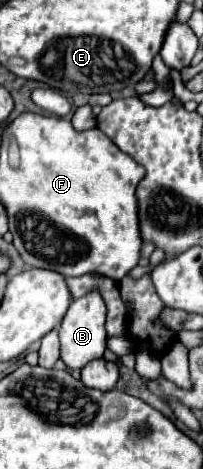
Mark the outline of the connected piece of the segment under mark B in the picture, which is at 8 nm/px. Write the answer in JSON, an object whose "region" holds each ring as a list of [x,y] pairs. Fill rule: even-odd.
{"region":[[[93,290],[91,294],[85,294],[83,298],[77,298],[71,302],[71,306],[59,326],[61,358],[69,370],[83,368],[87,362],[103,356],[105,344],[107,344],[105,316],[107,316],[107,308],[105,308],[105,302],[103,302],[103,296],[99,294],[99,290]]]}

